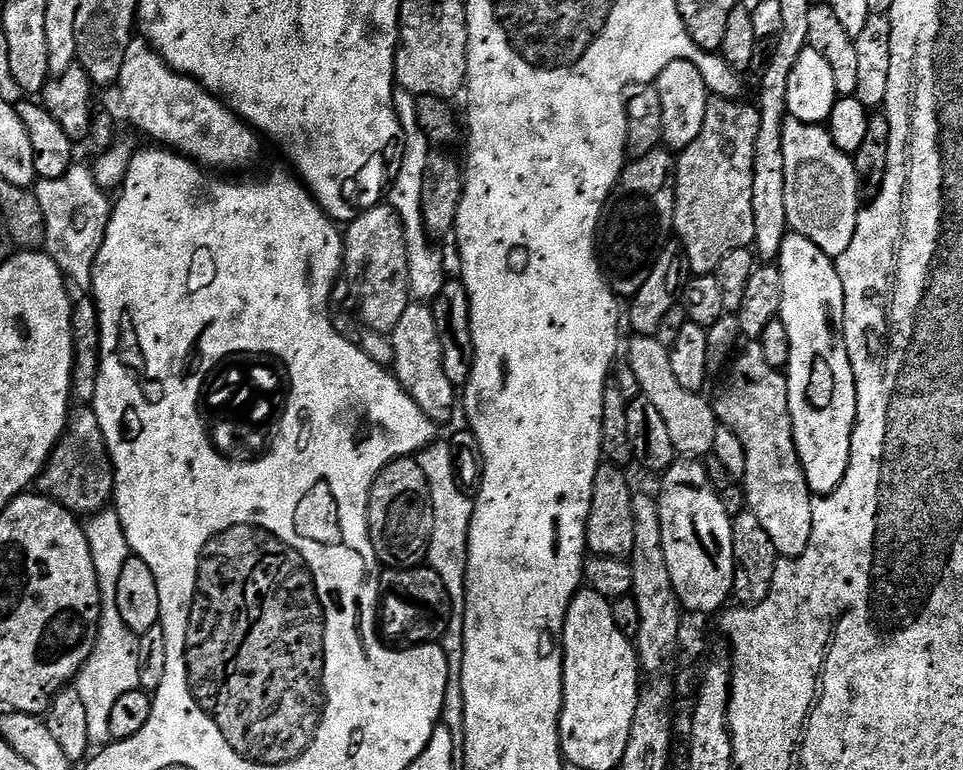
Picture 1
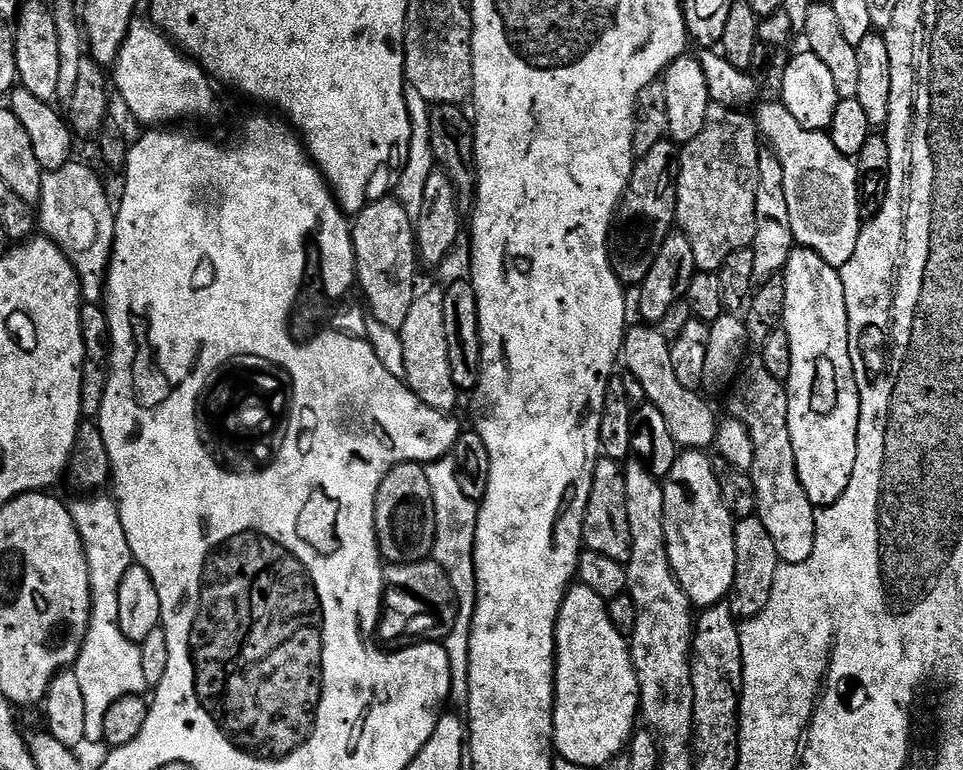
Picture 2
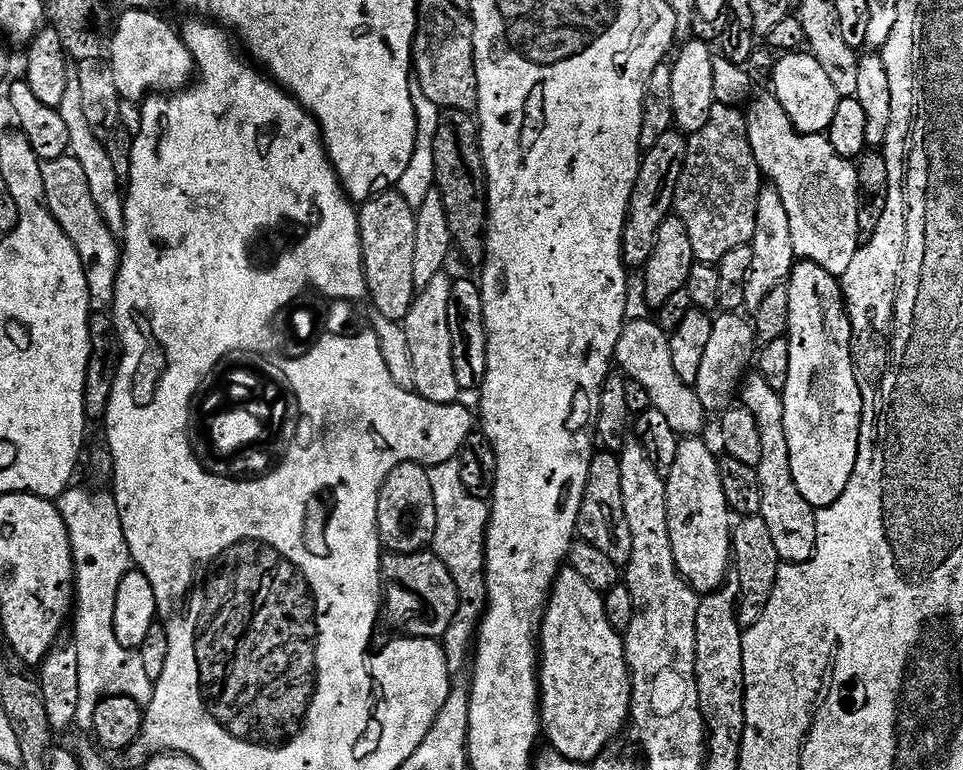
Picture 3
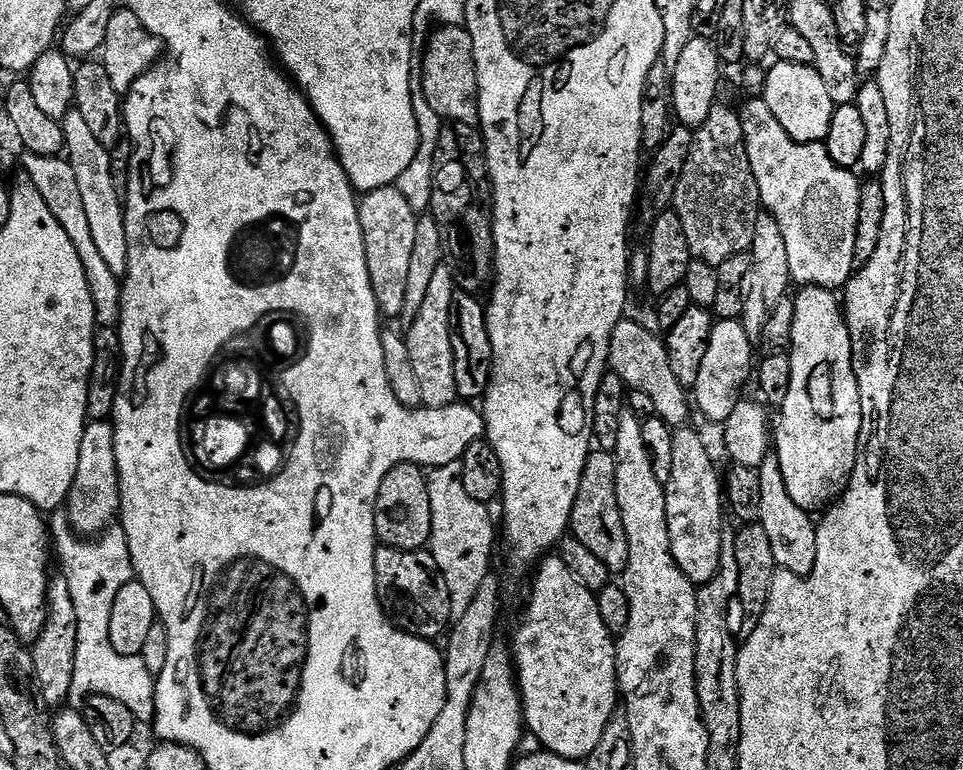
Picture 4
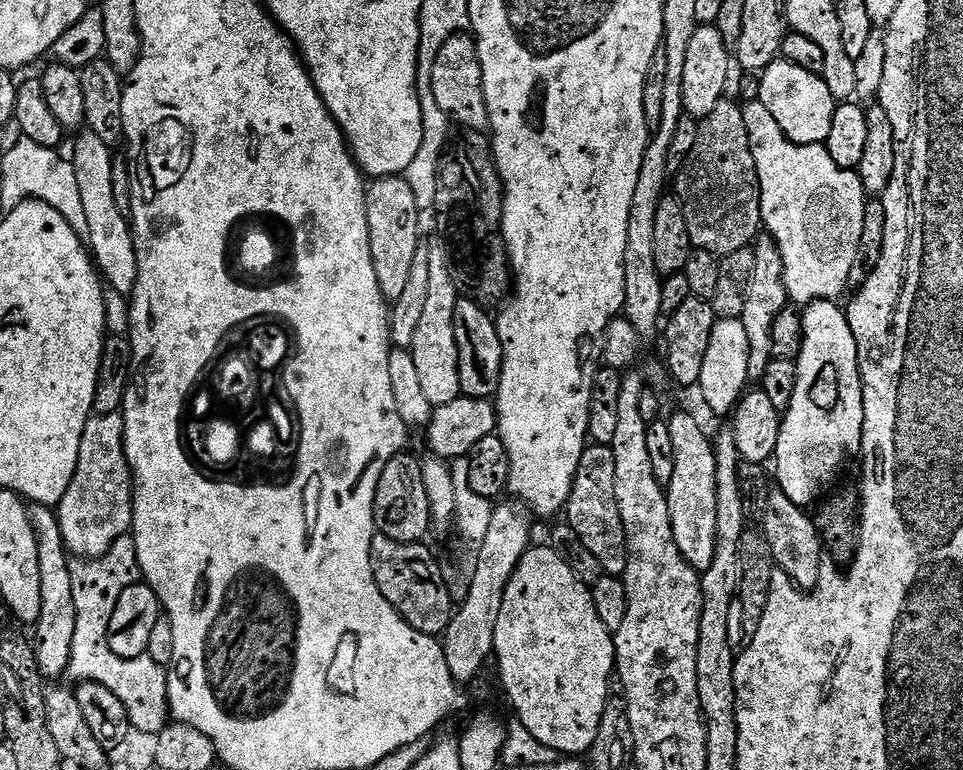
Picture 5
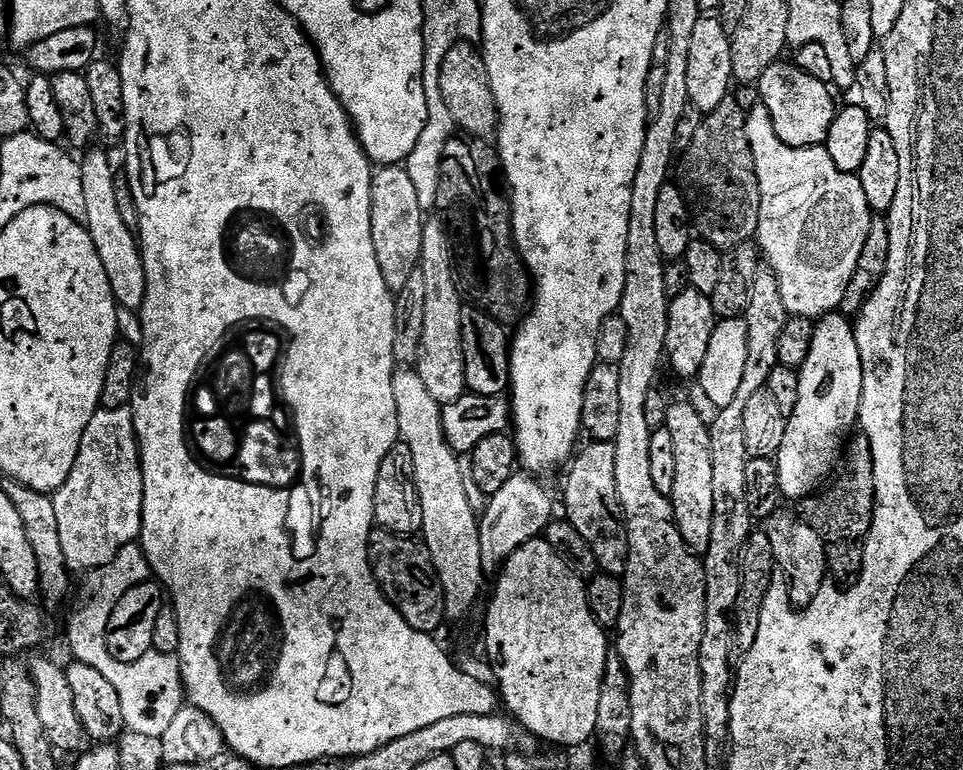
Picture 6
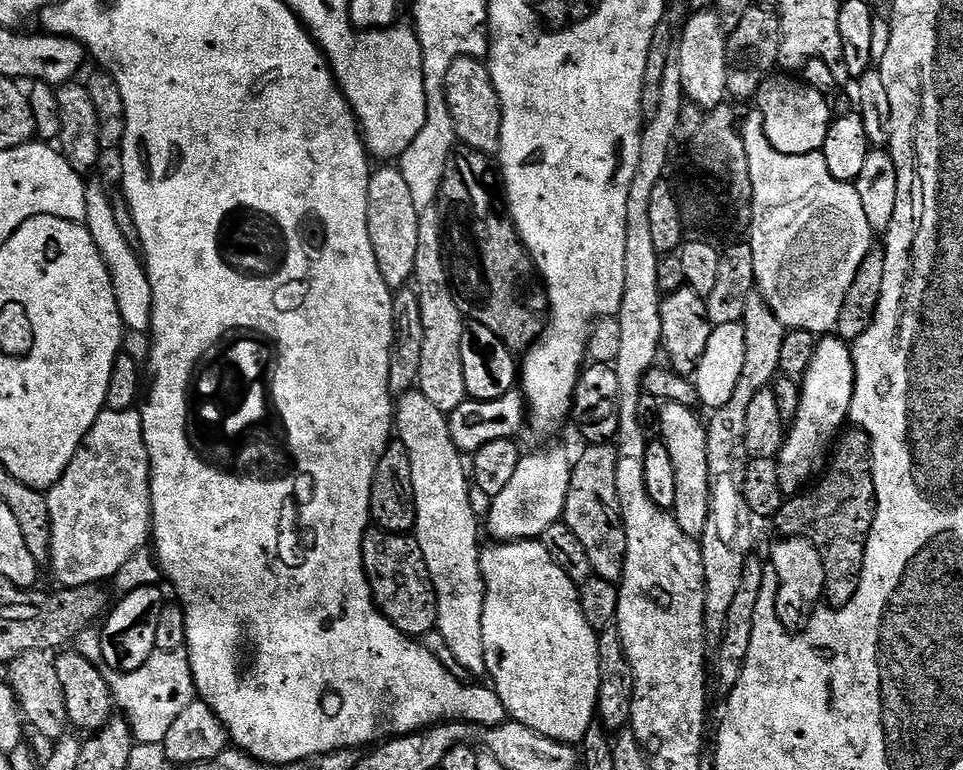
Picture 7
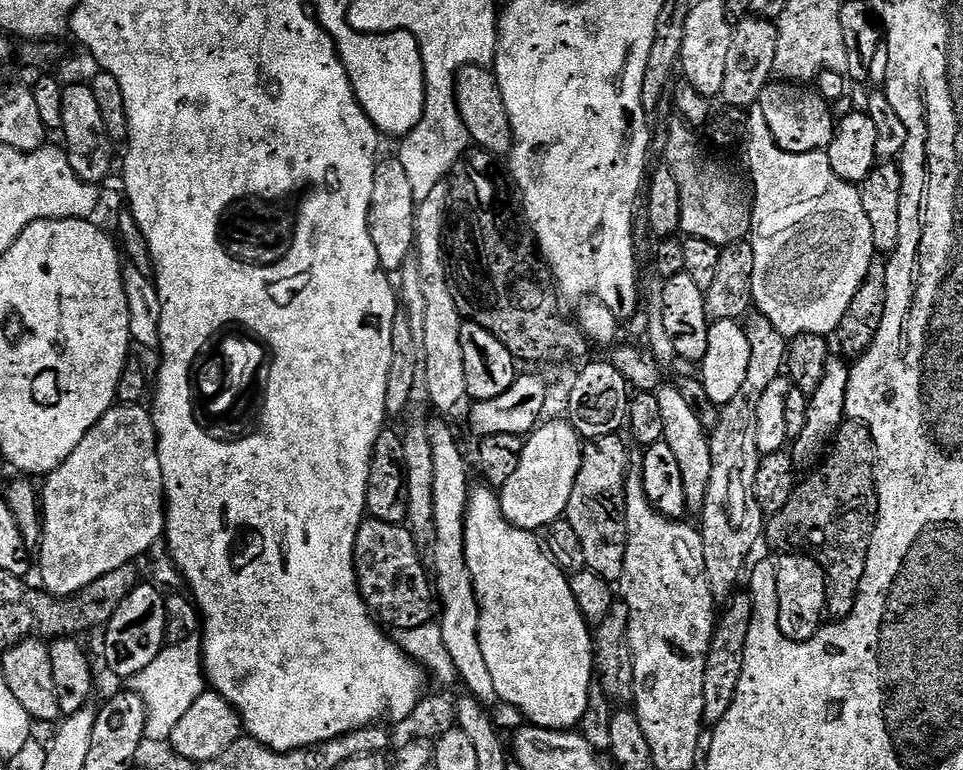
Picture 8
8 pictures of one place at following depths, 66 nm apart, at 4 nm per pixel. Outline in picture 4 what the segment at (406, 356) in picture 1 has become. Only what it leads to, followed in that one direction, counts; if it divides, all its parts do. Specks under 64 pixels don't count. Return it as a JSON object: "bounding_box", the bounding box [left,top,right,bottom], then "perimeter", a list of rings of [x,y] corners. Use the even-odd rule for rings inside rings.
{"bounding_box":[406,263,458,408],"perimeter":[[[447,263],[440,264],[438,270],[434,273],[434,279],[431,280],[428,287],[426,298],[422,302],[422,310],[414,318],[414,322],[407,325],[406,339],[410,346],[410,360],[414,362],[414,371],[417,374],[418,382],[422,389],[422,398],[424,404],[430,408],[441,408],[447,404],[457,403],[456,383],[454,382],[454,346],[452,345],[452,303],[454,294],[458,290],[456,284],[457,277],[453,269]]]}

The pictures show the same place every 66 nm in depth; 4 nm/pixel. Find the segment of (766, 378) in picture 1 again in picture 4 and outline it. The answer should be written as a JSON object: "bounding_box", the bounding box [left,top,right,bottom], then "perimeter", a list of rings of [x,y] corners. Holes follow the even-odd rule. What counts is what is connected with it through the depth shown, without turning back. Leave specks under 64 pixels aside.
{"bounding_box":[758,454,817,576],"perimeter":[[[769,454],[758,471],[762,478],[762,514],[758,523],[763,526],[770,538],[770,547],[774,549],[777,565],[783,571],[808,576],[812,573],[816,561],[817,525],[814,520],[812,524],[813,517],[800,509],[794,498],[790,498],[790,490],[786,490],[786,478],[782,476],[782,466],[776,454]]]}

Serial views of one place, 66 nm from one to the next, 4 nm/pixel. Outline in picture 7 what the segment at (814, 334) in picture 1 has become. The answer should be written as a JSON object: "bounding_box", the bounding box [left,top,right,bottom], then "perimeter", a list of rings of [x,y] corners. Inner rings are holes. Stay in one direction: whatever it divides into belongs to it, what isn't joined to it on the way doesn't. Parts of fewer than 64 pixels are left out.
{"bounding_box":[778,334,856,493],"perimeter":[[[835,334],[825,335],[817,343],[814,352],[814,362],[810,364],[810,370],[804,375],[800,389],[798,414],[790,422],[790,427],[787,429],[784,437],[784,445],[780,448],[778,457],[780,485],[784,488],[785,493],[799,493],[825,467],[826,461],[829,459],[830,453],[841,435],[842,429],[849,423],[855,389],[856,371],[852,361],[851,347]]]}

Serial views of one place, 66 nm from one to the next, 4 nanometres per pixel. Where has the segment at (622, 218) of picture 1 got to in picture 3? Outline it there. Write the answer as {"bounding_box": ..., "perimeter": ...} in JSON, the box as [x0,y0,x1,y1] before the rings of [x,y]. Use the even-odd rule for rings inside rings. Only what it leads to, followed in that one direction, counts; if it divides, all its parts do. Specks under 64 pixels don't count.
{"bounding_box":[622,130,688,270],"perimeter":[[[671,130],[658,139],[648,151],[640,157],[638,178],[634,182],[634,190],[628,207],[628,217],[624,223],[624,245],[622,254],[625,265],[632,270],[643,269],[650,254],[654,254],[654,246],[658,238],[658,226],[673,215],[676,202],[676,187],[684,173],[688,136],[679,130]]]}

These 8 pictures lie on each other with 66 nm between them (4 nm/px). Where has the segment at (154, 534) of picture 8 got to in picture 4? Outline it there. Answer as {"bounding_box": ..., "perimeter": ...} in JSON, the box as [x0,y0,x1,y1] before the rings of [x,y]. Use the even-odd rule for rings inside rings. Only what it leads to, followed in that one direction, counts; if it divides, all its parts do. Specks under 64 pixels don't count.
{"bounding_box":[66,420,120,534],"perimeter":[[[94,420],[84,426],[78,474],[66,501],[73,525],[81,533],[96,534],[115,525],[120,515],[120,474],[116,457],[116,429],[108,420]]]}

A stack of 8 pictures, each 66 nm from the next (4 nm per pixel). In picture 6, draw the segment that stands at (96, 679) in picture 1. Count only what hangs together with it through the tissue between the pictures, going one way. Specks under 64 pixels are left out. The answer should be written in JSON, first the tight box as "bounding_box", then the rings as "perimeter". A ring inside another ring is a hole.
{"bounding_box":[68,543,185,739],"perimeter":[[[139,543],[127,544],[110,563],[83,577],[84,585],[80,588],[80,605],[68,624],[68,648],[72,651],[71,659],[77,664],[92,666],[118,690],[118,699],[122,701],[122,718],[124,727],[134,735],[145,735],[146,738],[160,739],[162,734],[174,723],[181,705],[151,704],[148,700],[180,700],[185,699],[184,679],[180,674],[180,662],[176,658],[145,658],[138,662],[118,662],[110,658],[110,650],[106,646],[106,634],[110,614],[114,614],[114,606],[122,598],[126,590],[139,584],[149,583],[152,568],[148,565],[144,551]]]}

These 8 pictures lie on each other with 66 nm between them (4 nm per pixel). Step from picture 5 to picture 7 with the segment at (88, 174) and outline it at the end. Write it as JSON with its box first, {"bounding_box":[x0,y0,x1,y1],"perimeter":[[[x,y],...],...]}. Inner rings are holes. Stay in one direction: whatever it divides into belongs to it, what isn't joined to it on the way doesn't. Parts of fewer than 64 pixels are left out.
{"bounding_box":[86,183,154,332],"perimeter":[[[89,183],[86,187],[86,226],[90,230],[106,266],[110,270],[110,278],[114,282],[114,292],[118,298],[118,306],[125,329],[129,332],[148,332],[152,326],[152,303],[154,294],[150,290],[148,269],[139,251],[132,249],[129,233],[118,226],[118,218],[114,218],[112,196],[100,184]]]}

